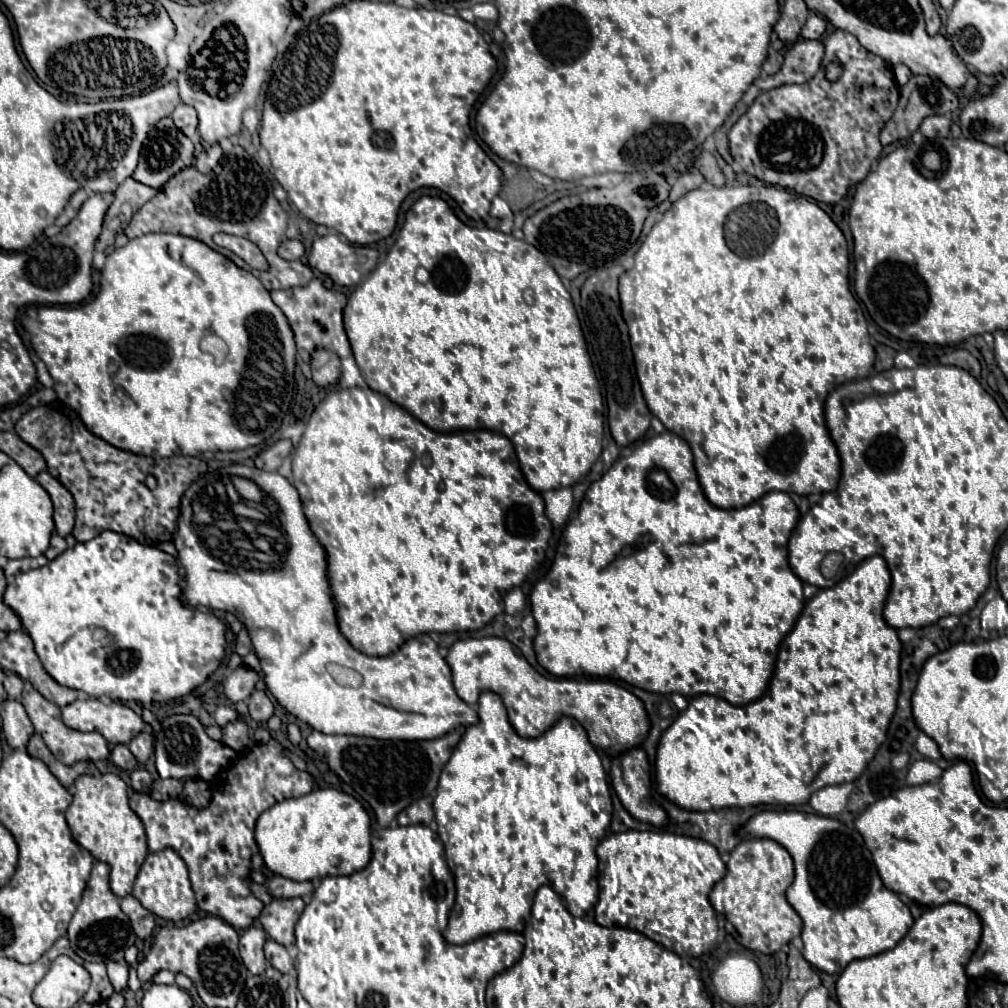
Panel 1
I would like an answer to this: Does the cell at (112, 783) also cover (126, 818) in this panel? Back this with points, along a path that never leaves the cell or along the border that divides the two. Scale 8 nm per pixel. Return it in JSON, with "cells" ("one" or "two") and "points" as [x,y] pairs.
{"cells":"one","points":[[121,811]]}

